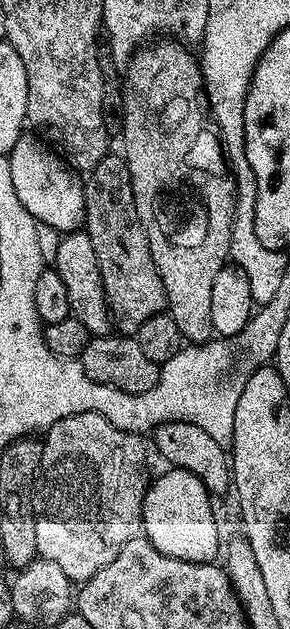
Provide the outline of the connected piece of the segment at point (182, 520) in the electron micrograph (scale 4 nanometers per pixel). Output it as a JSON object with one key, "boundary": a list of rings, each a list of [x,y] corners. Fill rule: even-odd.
{"boundary":[[[168,468],[168,471],[161,476],[160,479],[153,481],[148,489],[144,491],[144,525],[142,527],[143,537],[147,538],[150,544],[154,544],[154,548],[158,548],[160,554],[170,556],[174,560],[186,560],[187,562],[211,562],[217,561],[216,553],[218,555],[222,550],[222,536],[220,538],[220,530],[216,527],[216,514],[212,511],[212,502],[214,502],[213,495],[209,494],[208,489],[202,484],[202,480],[198,480],[198,476],[194,476],[188,470],[179,468]]]}

